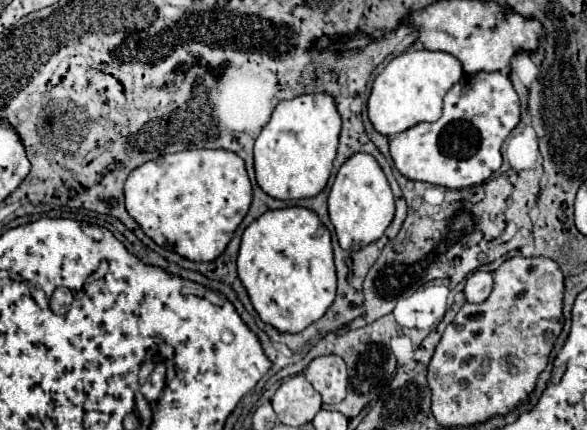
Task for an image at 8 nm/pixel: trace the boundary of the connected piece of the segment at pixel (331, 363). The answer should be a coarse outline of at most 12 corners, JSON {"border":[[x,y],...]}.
{"border":[[338,355],[316,357],[306,379],[326,405],[346,397],[346,363]]}

